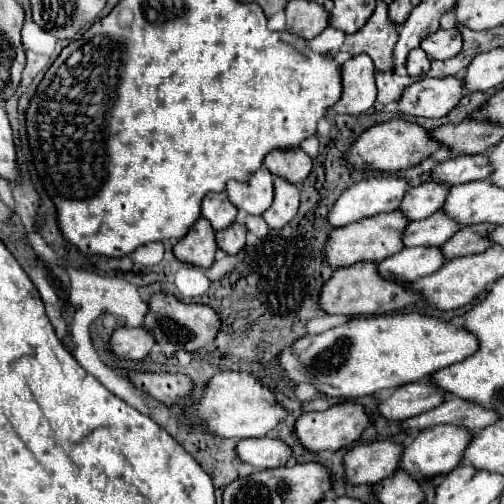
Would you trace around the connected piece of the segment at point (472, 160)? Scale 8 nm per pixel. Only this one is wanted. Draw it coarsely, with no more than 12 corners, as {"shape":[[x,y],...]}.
{"shape":[[487,154],[457,156],[433,170],[449,186],[491,176]]}

